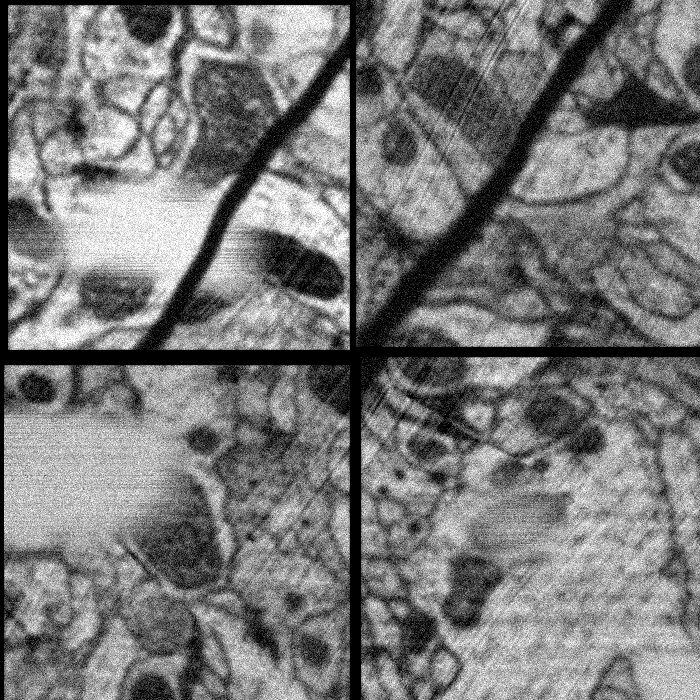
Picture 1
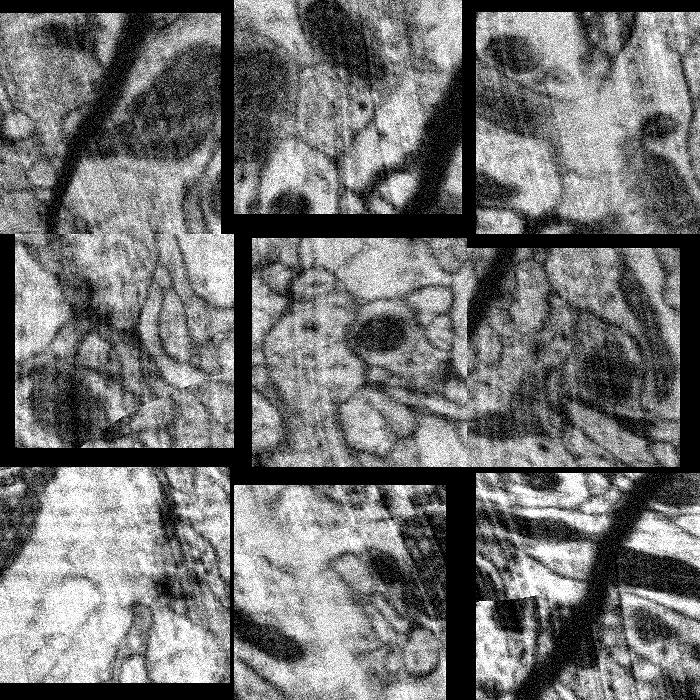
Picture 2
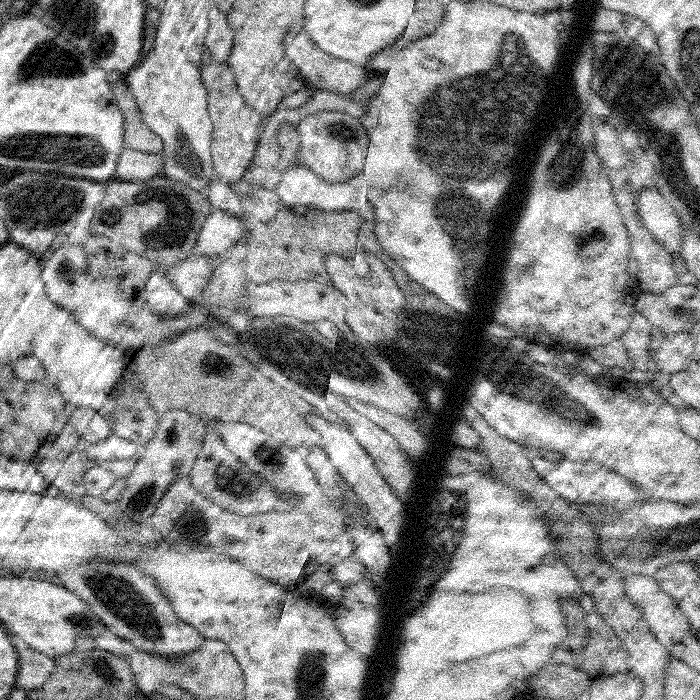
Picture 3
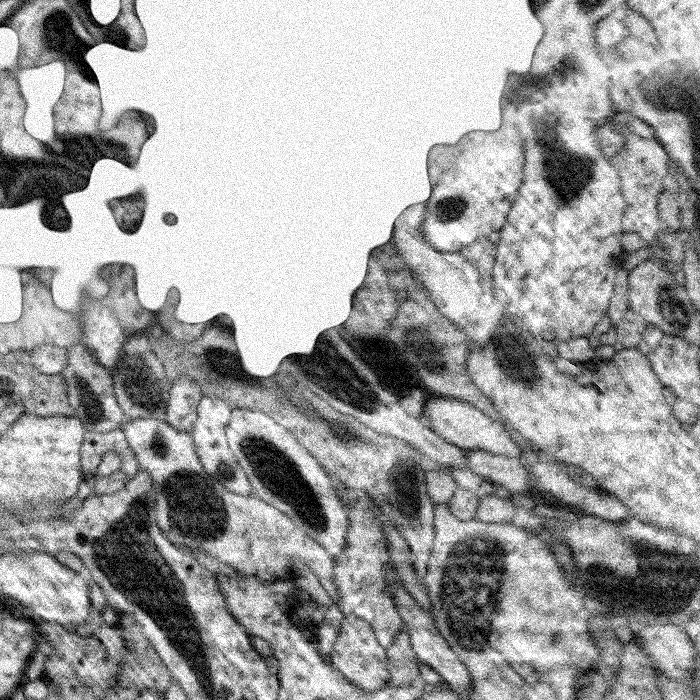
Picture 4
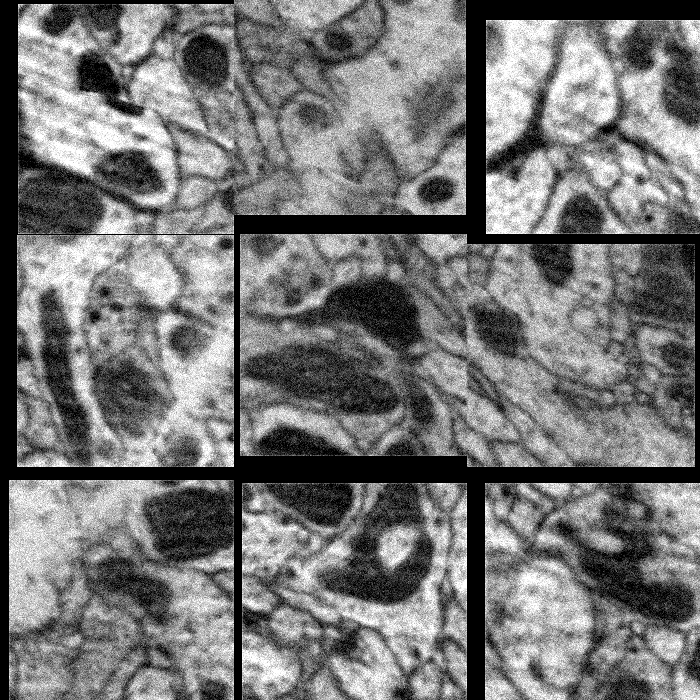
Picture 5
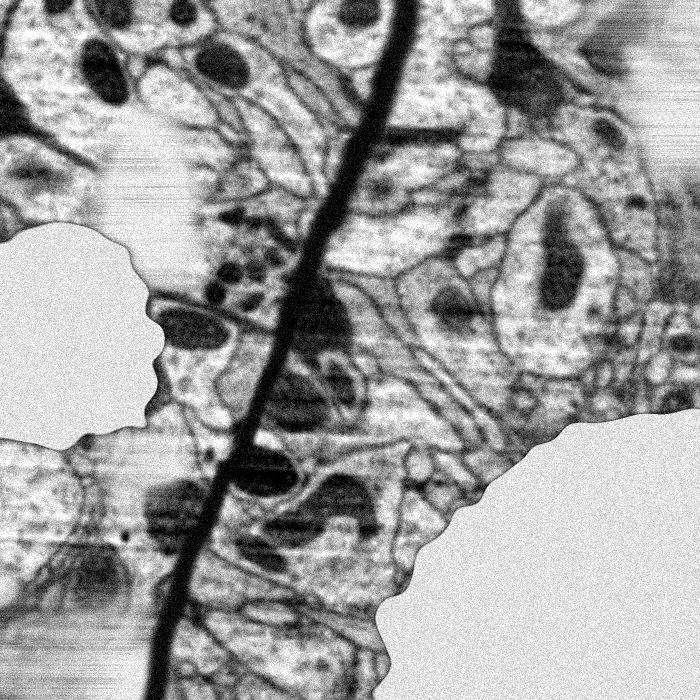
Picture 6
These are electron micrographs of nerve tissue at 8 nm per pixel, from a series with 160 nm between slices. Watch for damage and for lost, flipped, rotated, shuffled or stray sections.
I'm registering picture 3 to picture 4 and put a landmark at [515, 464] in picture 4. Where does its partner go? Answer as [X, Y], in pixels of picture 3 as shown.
[477, 437]

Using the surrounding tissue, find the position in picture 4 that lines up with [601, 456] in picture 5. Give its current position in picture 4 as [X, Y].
[593, 449]

